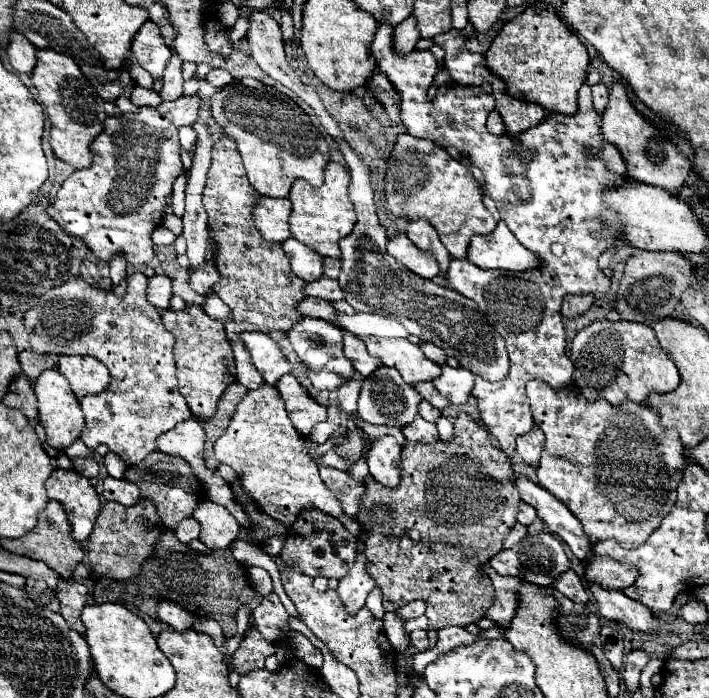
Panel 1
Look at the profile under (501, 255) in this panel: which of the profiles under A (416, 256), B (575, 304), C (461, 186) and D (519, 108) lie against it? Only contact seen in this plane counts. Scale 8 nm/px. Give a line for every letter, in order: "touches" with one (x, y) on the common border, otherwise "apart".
A: apart
B: apart
C: touches (478, 234)
D: apart

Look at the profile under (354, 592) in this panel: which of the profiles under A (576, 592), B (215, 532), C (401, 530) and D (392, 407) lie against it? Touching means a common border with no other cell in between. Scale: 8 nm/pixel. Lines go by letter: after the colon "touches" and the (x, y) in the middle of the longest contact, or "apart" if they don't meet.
A: apart
B: apart
C: touches (367, 570)
D: apart

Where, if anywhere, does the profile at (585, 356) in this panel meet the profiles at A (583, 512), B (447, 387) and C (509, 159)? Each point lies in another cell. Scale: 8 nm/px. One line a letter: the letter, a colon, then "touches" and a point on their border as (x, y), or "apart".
A: touches (605, 399)
B: apart
C: touches (573, 367)

